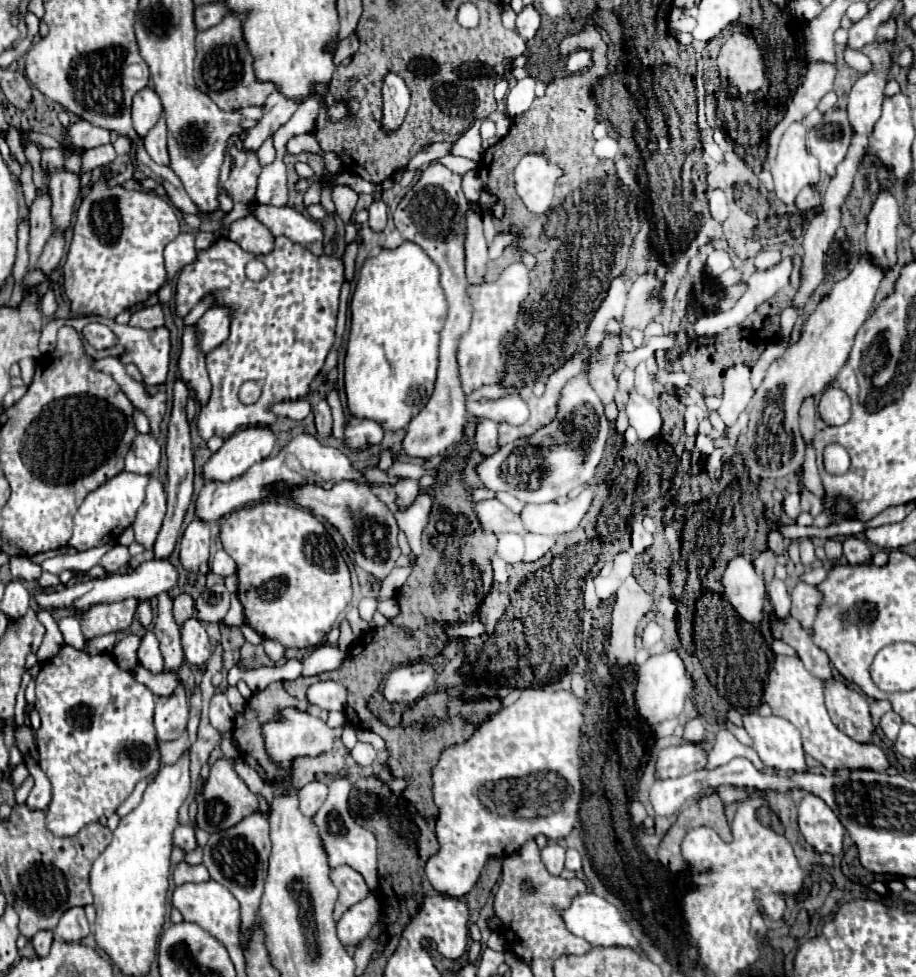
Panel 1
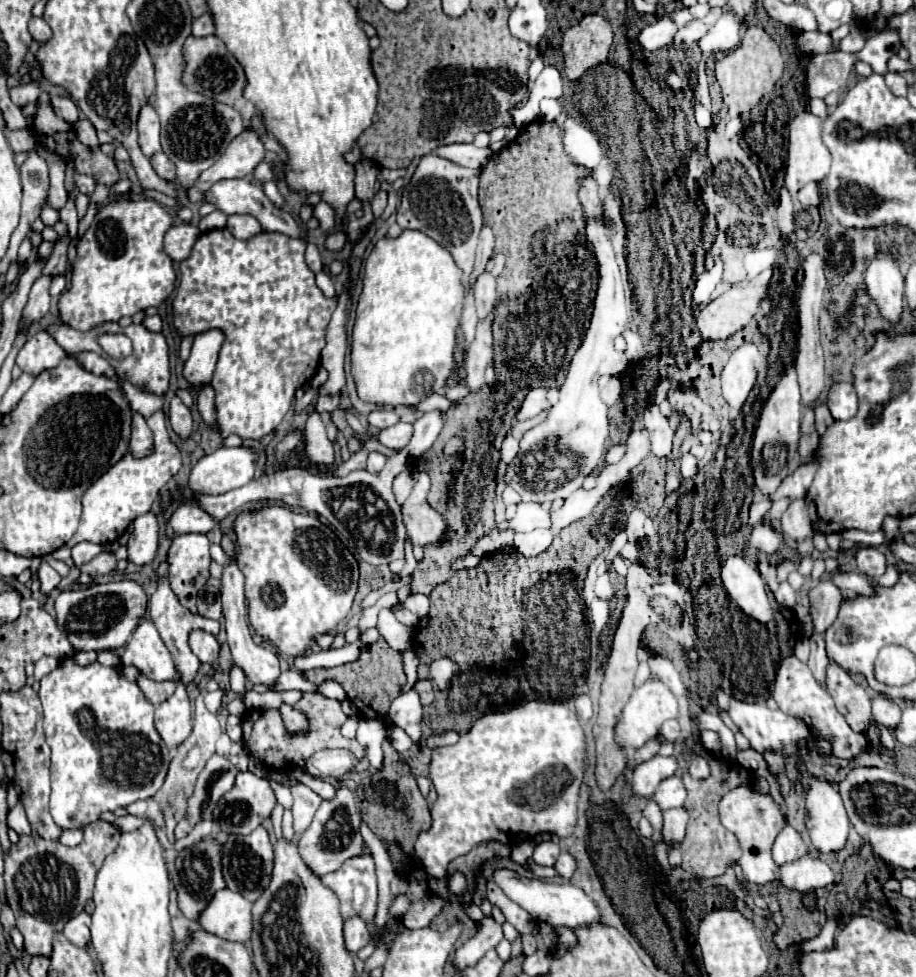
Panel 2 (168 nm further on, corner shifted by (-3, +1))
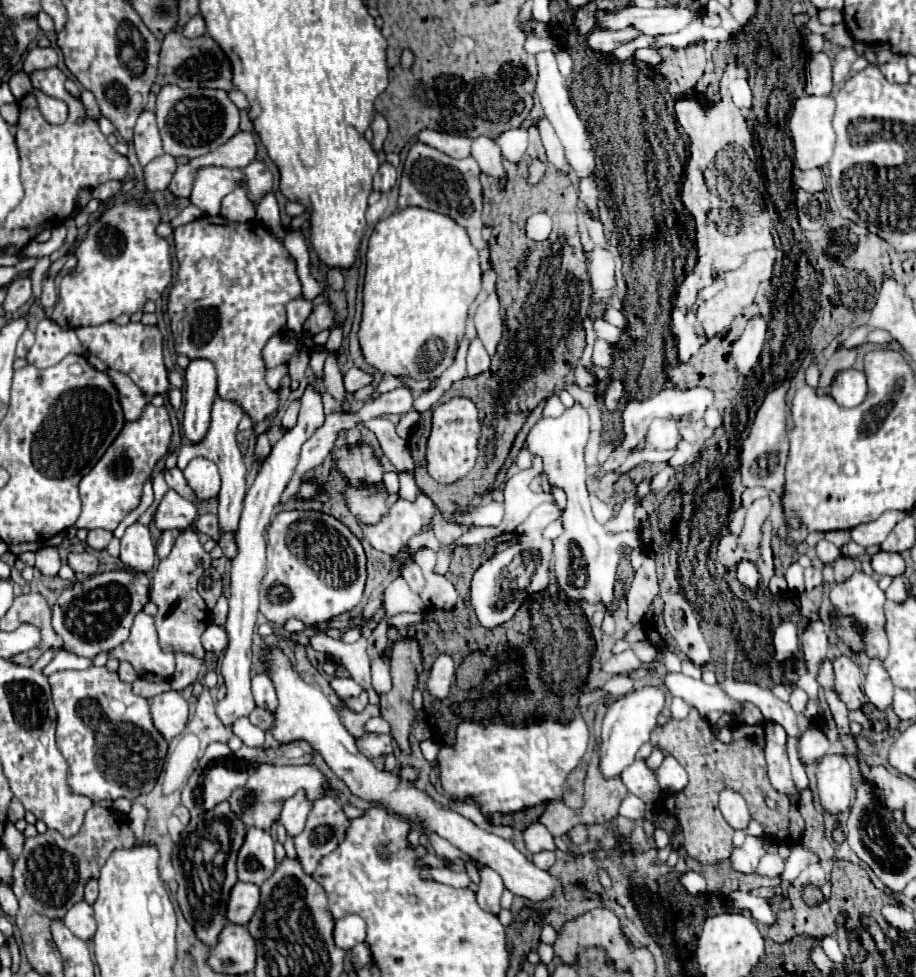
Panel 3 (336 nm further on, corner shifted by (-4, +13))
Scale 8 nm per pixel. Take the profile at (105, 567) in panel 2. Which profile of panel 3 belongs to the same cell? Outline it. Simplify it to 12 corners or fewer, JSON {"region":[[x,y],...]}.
{"region":[[70,553],[68,565],[76,575],[94,575],[94,553]]}

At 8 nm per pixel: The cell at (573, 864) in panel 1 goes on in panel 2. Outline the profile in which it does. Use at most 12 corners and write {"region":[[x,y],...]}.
{"region":[[561,853],[553,867],[559,877],[575,873],[575,859]]}

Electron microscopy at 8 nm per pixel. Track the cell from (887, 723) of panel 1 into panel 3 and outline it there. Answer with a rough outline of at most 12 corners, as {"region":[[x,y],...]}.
{"region":[[870,659],[864,689],[886,711],[894,685],[878,659]]}

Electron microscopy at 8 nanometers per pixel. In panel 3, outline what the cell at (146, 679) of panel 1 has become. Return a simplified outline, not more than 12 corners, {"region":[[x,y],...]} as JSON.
{"region":[[138,679],[132,683],[132,691],[150,699],[164,691],[170,691],[168,681],[154,683]]}

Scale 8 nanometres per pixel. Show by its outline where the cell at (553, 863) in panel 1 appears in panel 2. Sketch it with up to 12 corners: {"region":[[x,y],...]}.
{"region":[[551,841],[537,843],[533,861],[555,865],[559,847]]}

